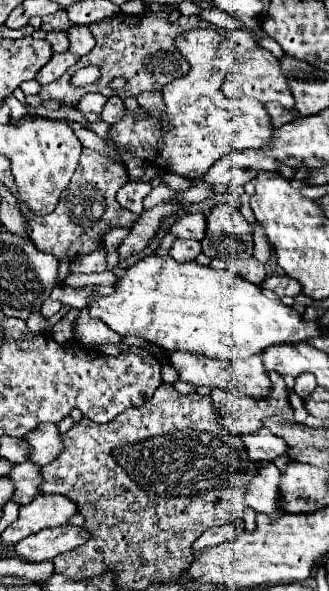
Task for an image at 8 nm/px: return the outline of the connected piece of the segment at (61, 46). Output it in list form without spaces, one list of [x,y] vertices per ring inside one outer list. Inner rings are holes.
[[[35,30],[33,32],[35,38],[43,38],[53,46],[53,52],[65,52],[69,48],[69,40],[67,40],[67,32],[45,32],[45,30]]]

